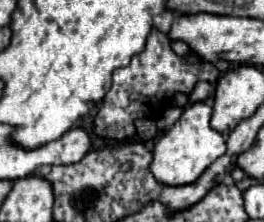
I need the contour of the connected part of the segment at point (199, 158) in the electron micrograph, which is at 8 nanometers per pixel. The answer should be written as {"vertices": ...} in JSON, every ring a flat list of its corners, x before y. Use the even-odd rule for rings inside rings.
{"vertices":[[206,102,188,104,172,130,156,142,150,170,158,182,164,182,168,186,192,184,218,156,226,152,226,138,210,126,210,116,212,108]]}

